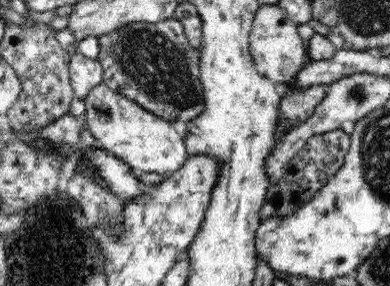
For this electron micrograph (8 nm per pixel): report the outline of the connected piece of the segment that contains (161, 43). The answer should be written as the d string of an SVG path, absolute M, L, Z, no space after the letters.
M173 16L156 22L134 22L124 27L98 36L99 52L97 61L101 63L103 74L101 87L111 90L133 102L141 108L171 122L188 122L197 118L205 110L205 98L200 81L200 49L191 47L184 33L183 23Z

